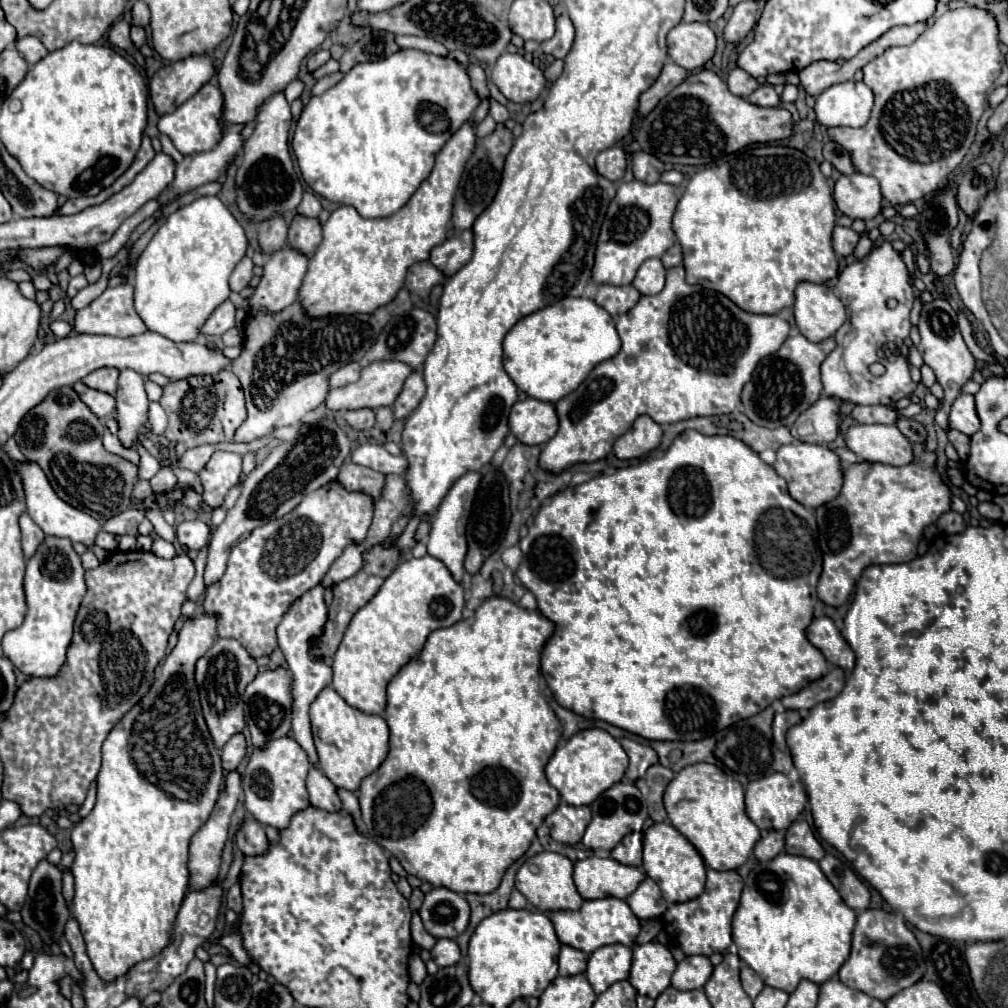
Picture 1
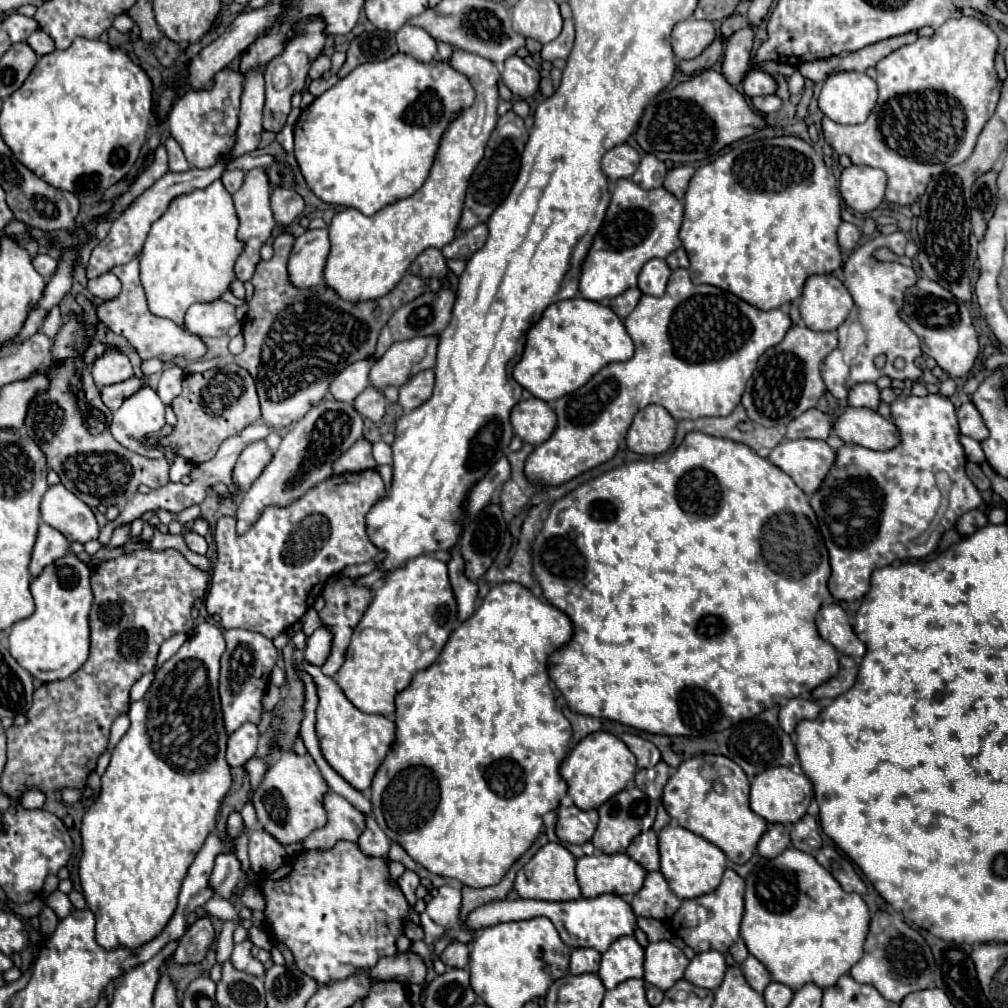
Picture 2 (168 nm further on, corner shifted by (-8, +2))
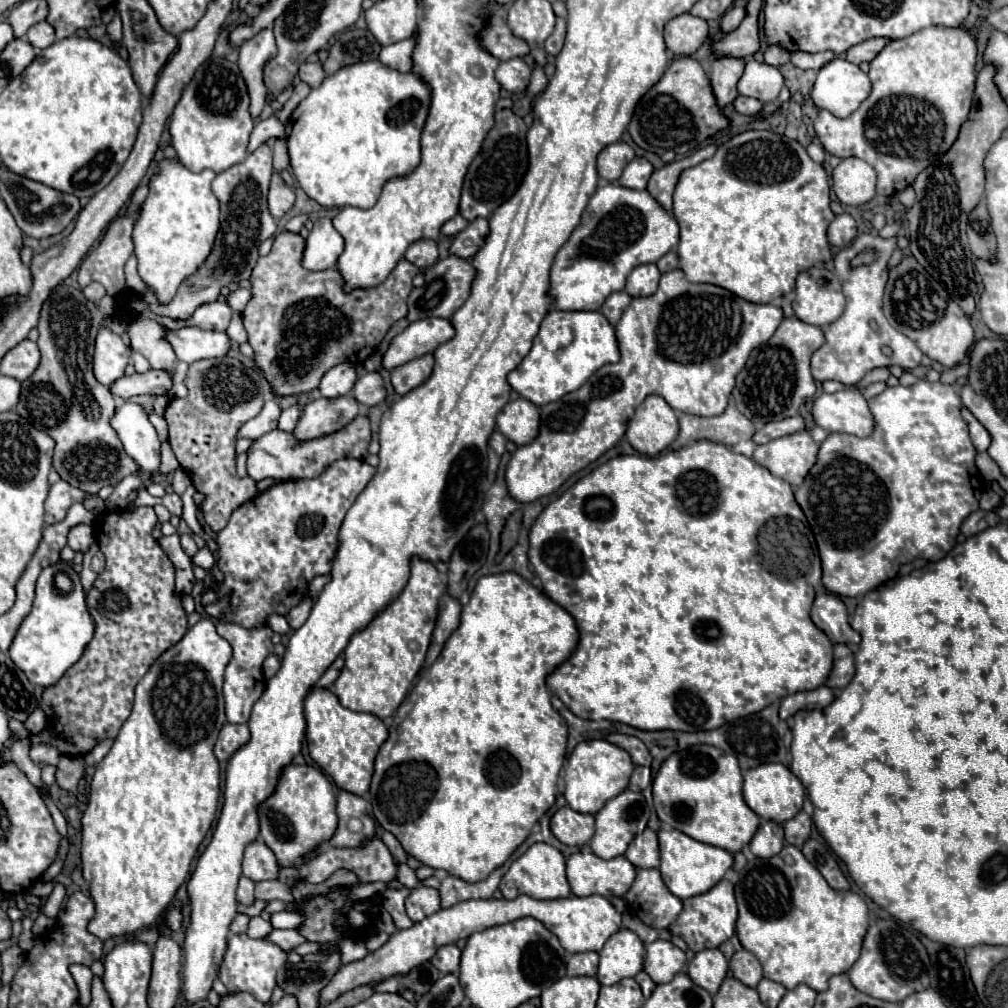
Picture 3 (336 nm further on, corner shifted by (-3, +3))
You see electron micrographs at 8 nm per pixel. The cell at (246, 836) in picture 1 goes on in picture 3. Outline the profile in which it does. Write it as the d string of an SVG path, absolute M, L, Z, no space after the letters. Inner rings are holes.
M261 839L247 845L243 855L243 875L255 883L265 879L277 879L279 875L277 859Z

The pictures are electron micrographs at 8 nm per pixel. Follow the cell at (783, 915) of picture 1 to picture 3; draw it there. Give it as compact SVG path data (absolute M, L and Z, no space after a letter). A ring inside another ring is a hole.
M785 845L779 855L765 861L751 859L739 871L735 897L739 907L737 937L741 945L761 961L765 977L785 985L785 989L809 985L817 993L825 991L829 977L847 973L857 961L869 925L869 909L865 901L853 891L831 889L821 873L803 857L797 847Z

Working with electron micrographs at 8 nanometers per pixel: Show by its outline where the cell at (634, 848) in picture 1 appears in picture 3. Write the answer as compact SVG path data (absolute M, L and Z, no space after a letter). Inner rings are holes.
M645 829L639 833L631 843L625 853L625 857L637 867L659 867L659 843L657 843L657 833L653 829Z

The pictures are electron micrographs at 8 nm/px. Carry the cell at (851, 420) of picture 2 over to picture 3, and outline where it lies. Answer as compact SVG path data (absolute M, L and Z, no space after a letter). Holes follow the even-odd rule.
M857 387L837 393L821 393L813 399L813 421L827 433L841 431L857 437L869 437L873 431L873 415L865 397Z

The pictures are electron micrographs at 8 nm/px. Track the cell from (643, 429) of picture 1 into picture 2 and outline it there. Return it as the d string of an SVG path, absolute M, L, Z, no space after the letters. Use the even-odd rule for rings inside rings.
M658 404L640 410L628 430L626 444L632 452L642 456L666 452L676 434L676 420Z

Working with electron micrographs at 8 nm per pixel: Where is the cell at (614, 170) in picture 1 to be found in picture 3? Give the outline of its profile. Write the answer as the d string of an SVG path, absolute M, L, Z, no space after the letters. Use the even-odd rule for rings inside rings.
M613 143L613 145L607 145L599 157L597 157L597 171L599 171L599 177L613 183L621 177L625 165L629 161L633 161L635 153L633 149L627 145L627 143Z

